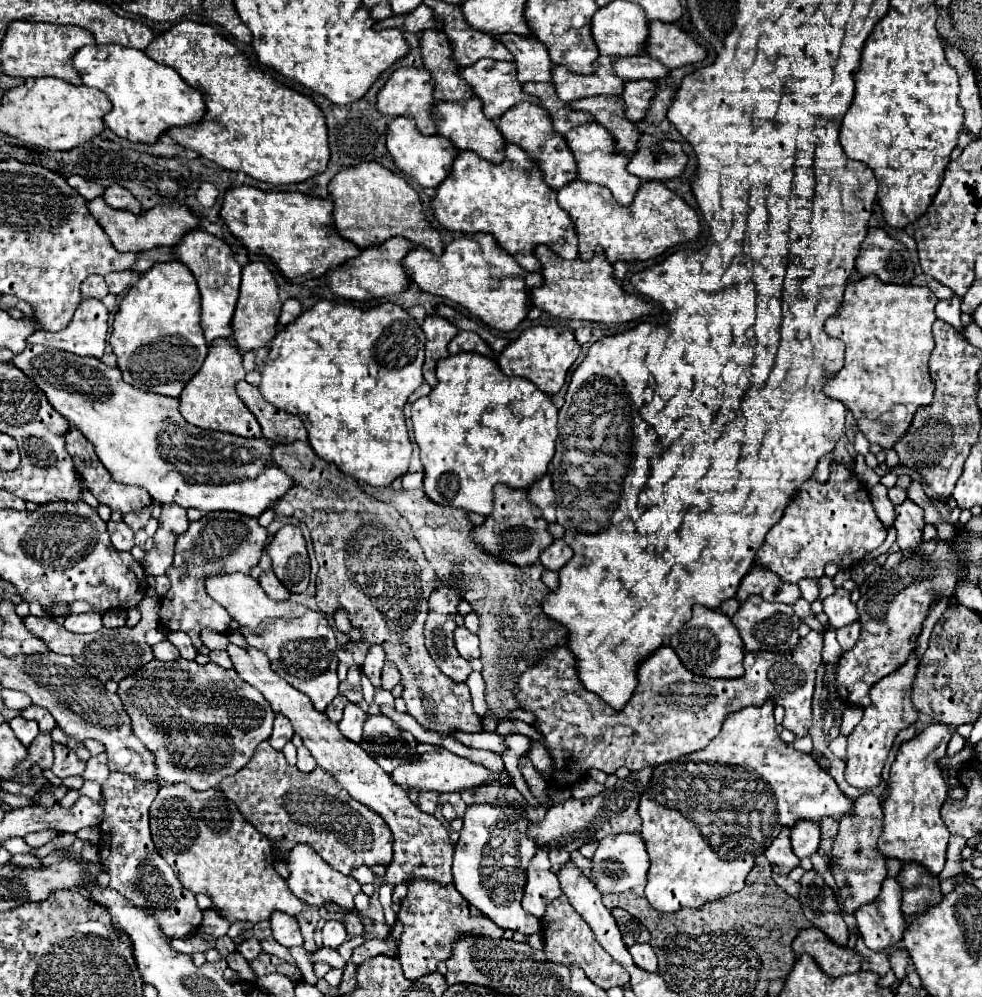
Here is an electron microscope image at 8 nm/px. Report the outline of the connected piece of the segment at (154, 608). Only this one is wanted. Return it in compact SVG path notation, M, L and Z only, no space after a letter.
M145 595L141 599L141 603L137 605L139 611L141 611L141 621L137 627L129 629L129 627L119 627L119 629L99 629L95 633L89 633L89 635L77 635L77 633L71 633L67 629L63 629L63 625L55 623L55 621L47 621L43 617L25 617L25 627L31 635L39 637L41 641L45 641L45 645L53 651L53 653L59 653L59 655L69 655L69 657L75 657L75 661L79 661L79 665L83 665L93 677L97 677L99 681L107 683L109 679L113 681L121 681L125 679L127 675L133 675L137 669L141 669L145 663L149 663L153 659L153 651L151 647L145 643L145 633L153 627L159 625L159 603L161 599L159 597L149 597Z

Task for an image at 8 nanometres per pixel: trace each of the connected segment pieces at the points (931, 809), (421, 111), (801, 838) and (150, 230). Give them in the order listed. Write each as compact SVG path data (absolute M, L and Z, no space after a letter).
M937 723L903 743L891 765L889 793L881 805L883 833L879 837L879 853L887 859L895 857L901 863L915 861L935 877L945 867L945 851L951 835L939 815L939 809L947 799L947 783L943 779L943 771L937 767L937 759L945 755L951 735L951 729L941 729Z
M415 67L397 69L377 95L377 109L383 115L387 115L387 117L399 117L399 115L411 117L417 121L417 127L423 135L435 135L435 131L437 131L435 121L431 119L433 105L435 105L433 79L431 79L431 73L427 69L415 69Z
M799 821L795 829L791 829L791 845L799 859L811 857L819 849L819 825L815 821Z
M101 197L95 201L87 203L89 213L97 219L97 223L103 227L103 231L109 235L113 247L121 253L131 251L131 253L141 253L141 251L149 251L153 247L173 247L179 245L181 237L187 235L193 229L199 229L199 217L191 211L191 207L187 205L179 205L179 203L165 203L165 205L157 205L149 211L143 211L141 215L133 215L127 211L117 211L111 209Z

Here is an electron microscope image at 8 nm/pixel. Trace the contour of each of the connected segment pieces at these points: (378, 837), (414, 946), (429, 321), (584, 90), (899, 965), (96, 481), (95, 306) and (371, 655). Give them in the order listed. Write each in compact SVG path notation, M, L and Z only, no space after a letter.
M263 741L255 749L255 755L249 759L249 763L243 769L239 769L231 777L225 777L219 783L219 789L223 789L225 797L237 805L237 809L241 811L245 821L249 821L261 835L265 835L271 841L273 853L279 851L279 859L283 859L283 861L289 859L289 851L295 845L307 843L311 849L315 849L321 855L321 859L325 863L331 865L331 869L335 869L343 875L351 875L351 871L361 865L371 867L371 865L389 865L391 863L393 835L391 835L389 825L373 809L355 801L335 781L335 777L331 777L331 773L327 773L325 769L317 767L311 773L301 773L297 767L287 765L283 753L275 751L267 741Z
M423 877L411 883L407 901L401 901L401 911L397 913L397 917L403 923L399 961L403 967L403 975L409 981L417 981L419 977L433 973L439 961L447 961L451 957L451 945L461 933L491 939L501 939L505 933L493 921L487 921L487 917L483 917L483 913L479 913L473 905L467 905L467 901L459 897L453 883L443 887L437 881Z
M429 315L425 317L421 329L427 337L427 359L437 363L439 359L447 357L447 345L457 335L457 327L439 315Z
M599 57L595 65L599 65L599 69L591 75L577 75L565 65L557 65L553 69L553 83L559 99L571 103L591 95L621 95L625 81L615 75L611 57Z
M895 949L895 951L889 955L889 963L891 963L891 969L895 971L897 979L903 979L903 977L907 975L909 957L907 957L907 951L905 951L905 949Z
M69 427L67 431L67 437L65 437L65 447L67 447L67 453L73 457L73 463L75 463L75 469L77 473L83 477L83 481L87 483L89 491L93 491L93 495L99 499L99 503L107 503L111 509L117 509L121 513L131 513L131 511L139 511L147 505L151 505L151 497L147 495L145 489L139 489L139 487L129 487L129 485L119 485L111 479L111 475L103 469L101 461L95 457L95 451L91 449L91 443L83 437L83 433L79 433L79 429L75 427Z
M83 299L77 307L71 323L59 331L35 331L27 337L27 343L41 343L45 347L55 347L85 357L101 357L107 341L109 311L101 301Z
M375 645L375 649L371 649L367 653L367 659L363 663L363 673L373 683L373 687L379 687L381 685L381 669L383 669L383 663L385 663L385 653L383 653L383 649L379 649Z

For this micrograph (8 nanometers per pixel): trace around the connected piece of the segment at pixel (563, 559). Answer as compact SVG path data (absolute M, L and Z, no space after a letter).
M555 539L549 547L543 549L543 553L539 555L539 559L541 559L541 563L543 563L545 569L559 571L569 561L571 555L573 555L571 547L563 539Z

